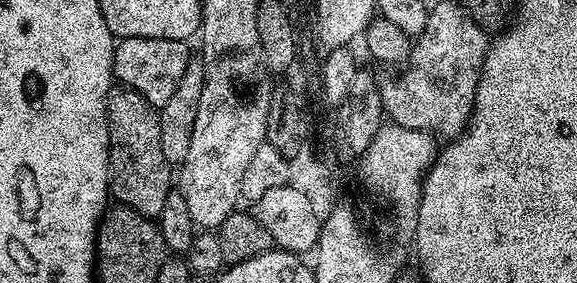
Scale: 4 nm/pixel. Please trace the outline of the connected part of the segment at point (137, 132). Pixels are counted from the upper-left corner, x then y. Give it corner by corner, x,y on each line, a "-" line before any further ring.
116,88
108,95
108,124
111,197
155,219
166,208
166,196
174,193
174,166
162,154
160,111
137,90

